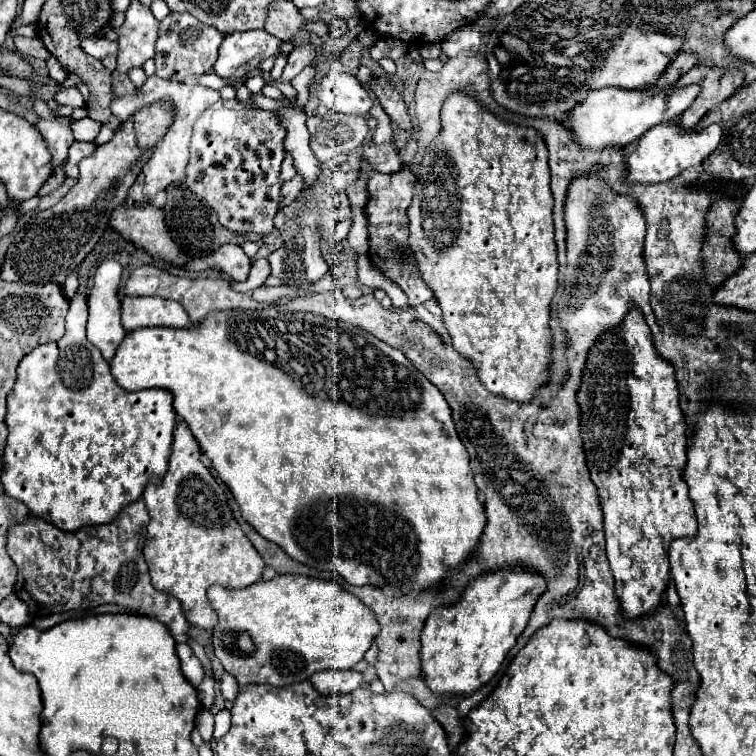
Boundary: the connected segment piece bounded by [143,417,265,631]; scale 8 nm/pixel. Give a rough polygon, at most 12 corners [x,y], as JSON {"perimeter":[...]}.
{"perimeter":[[179,417],[163,483],[147,485],[153,587],[211,631],[211,585],[265,563]]}

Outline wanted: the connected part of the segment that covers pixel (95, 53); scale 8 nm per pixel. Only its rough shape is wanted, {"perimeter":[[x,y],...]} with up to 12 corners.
{"perimeter":[[105,37],[83,39],[81,45],[91,57],[103,59],[119,53],[117,41]]}

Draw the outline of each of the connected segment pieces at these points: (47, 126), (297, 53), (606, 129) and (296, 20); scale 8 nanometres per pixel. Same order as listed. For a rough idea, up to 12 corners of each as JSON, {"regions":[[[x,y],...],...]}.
{"regions":[[[41,119],[37,129],[47,141],[51,167],[65,161],[73,143],[67,121]],[[313,43],[295,47],[281,79],[291,81],[313,63]],[[697,85],[587,93],[561,123],[581,149],[637,141],[675,121]],[[291,1],[269,7],[265,31],[291,41],[305,17]]]}

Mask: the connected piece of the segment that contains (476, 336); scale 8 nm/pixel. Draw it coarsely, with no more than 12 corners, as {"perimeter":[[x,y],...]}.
{"perimeter":[[465,93],[409,249],[495,395],[549,381],[547,147]]}

